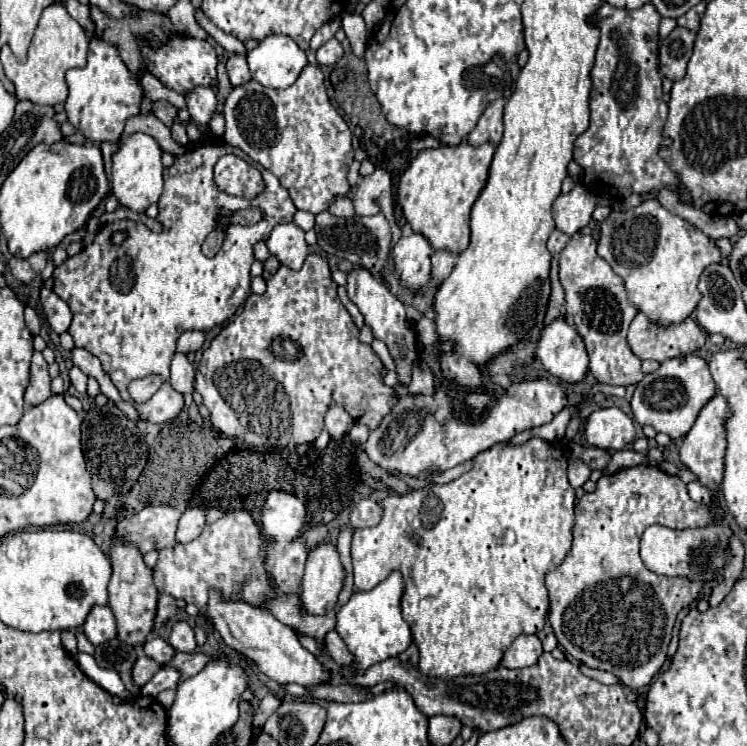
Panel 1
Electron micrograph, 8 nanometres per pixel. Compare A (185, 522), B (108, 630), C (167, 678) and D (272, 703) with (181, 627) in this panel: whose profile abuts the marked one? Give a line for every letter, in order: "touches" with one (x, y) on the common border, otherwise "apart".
A: apart
B: apart
C: apart
D: apart

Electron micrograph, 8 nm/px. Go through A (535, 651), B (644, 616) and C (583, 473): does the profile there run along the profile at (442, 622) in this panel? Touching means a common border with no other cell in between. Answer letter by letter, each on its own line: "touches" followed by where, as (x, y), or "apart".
A: touches (514, 640)
B: touches (559, 565)
C: touches (566, 474)

